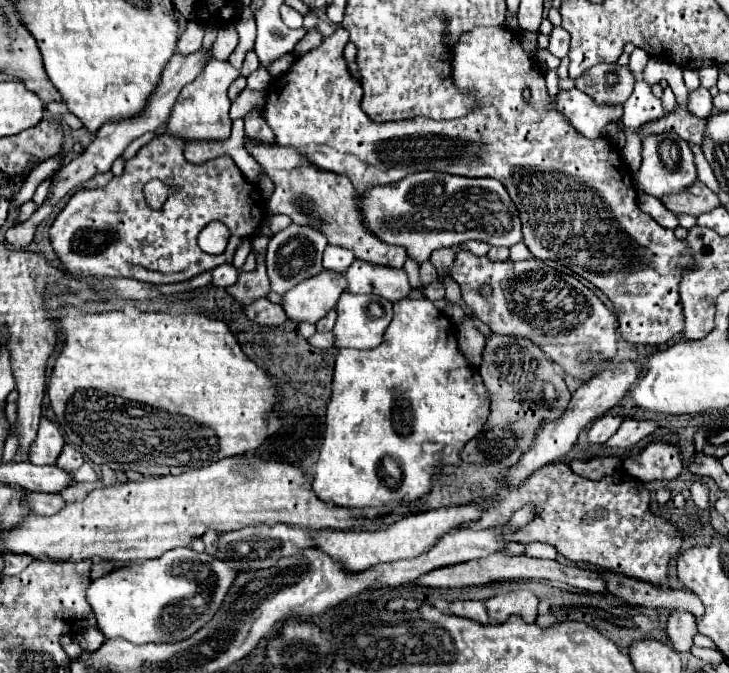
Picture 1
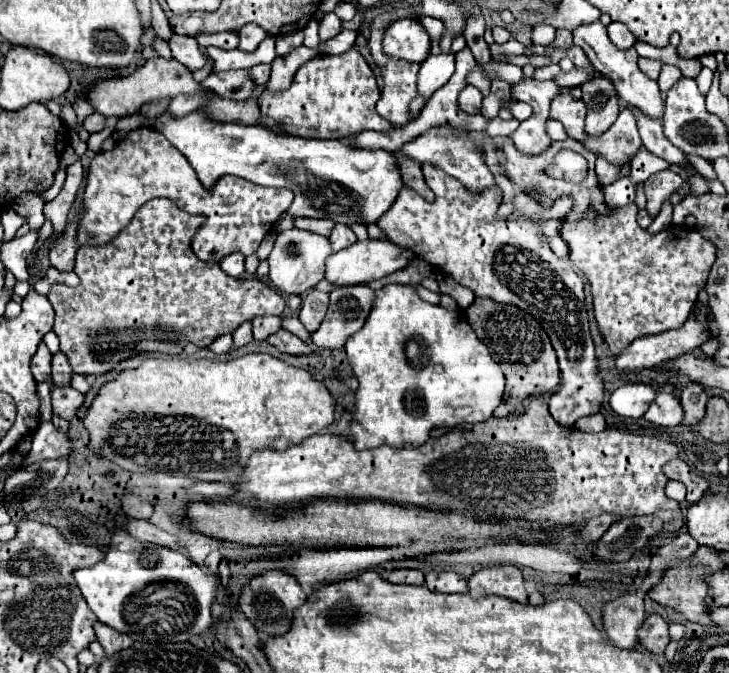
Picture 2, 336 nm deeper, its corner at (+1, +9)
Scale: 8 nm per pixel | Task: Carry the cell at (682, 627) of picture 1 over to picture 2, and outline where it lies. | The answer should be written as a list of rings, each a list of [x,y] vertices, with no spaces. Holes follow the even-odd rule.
[[[651,614],[647,616],[645,624],[639,630],[639,642],[653,654],[663,654],[667,644],[669,644],[669,632],[667,632],[669,624],[659,616],[659,614]]]

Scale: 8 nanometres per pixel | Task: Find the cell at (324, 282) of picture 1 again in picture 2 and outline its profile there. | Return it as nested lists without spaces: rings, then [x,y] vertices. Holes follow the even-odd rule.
[[[365,240],[365,242],[355,242],[353,246],[333,252],[327,262],[325,262],[325,280],[329,280],[335,286],[353,286],[353,284],[365,284],[379,280],[391,272],[397,272],[409,264],[413,258],[411,250],[397,248],[393,242],[379,242],[379,240]]]

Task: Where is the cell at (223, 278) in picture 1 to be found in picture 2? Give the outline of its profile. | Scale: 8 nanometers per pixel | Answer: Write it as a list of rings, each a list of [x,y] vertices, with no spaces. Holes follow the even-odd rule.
[[[231,254],[229,258],[223,258],[223,260],[219,262],[219,266],[221,266],[221,270],[223,270],[227,276],[241,278],[241,274],[245,272],[243,260],[245,260],[245,256],[241,256],[241,254]]]

